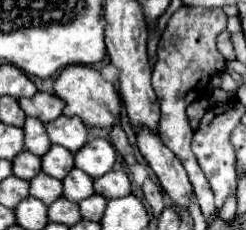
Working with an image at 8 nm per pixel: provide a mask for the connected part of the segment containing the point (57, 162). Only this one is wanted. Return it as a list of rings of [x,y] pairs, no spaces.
[[[51,146],[51,150],[41,160],[43,160],[43,172],[59,180],[63,180],[75,168],[73,152],[61,146]]]

